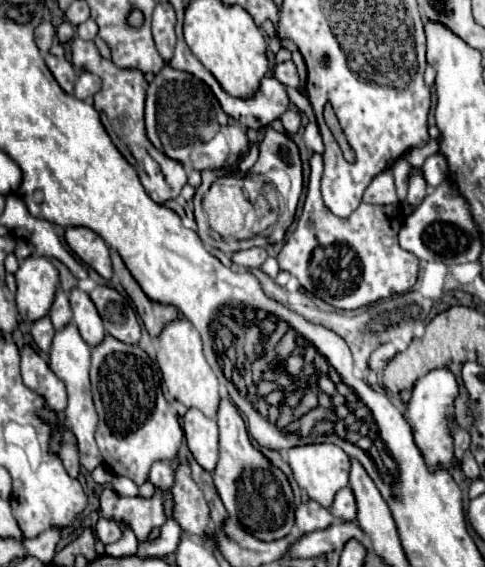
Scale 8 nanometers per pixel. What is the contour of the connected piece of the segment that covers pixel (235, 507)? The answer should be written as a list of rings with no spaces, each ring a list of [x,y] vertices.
[[[227,395],[221,397],[217,423],[219,423],[219,461],[213,471],[213,481],[229,513],[229,519],[257,539],[273,541],[289,535],[295,525],[295,515],[293,515],[295,503],[285,473],[279,467],[275,467],[251,443],[247,425]]]

